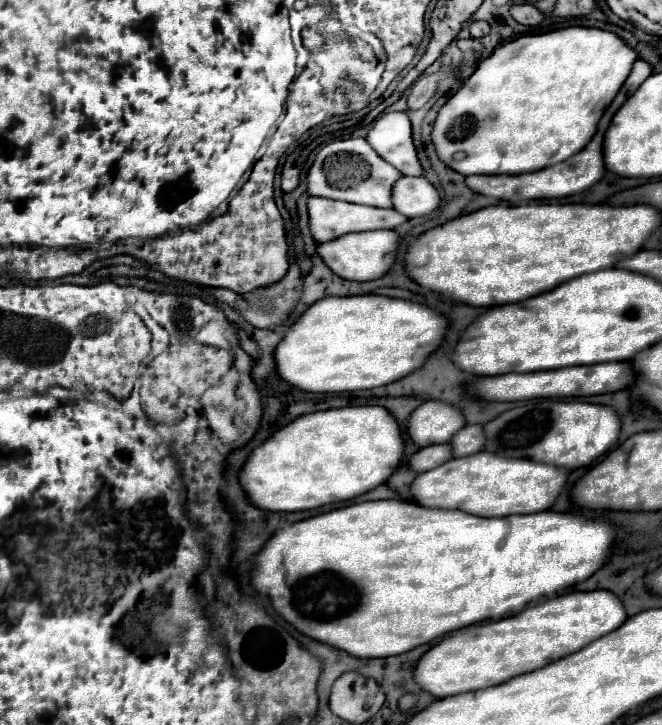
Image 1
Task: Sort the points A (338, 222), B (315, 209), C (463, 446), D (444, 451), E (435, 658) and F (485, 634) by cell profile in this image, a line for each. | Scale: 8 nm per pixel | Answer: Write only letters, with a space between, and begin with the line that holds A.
A B
C
D
E F

